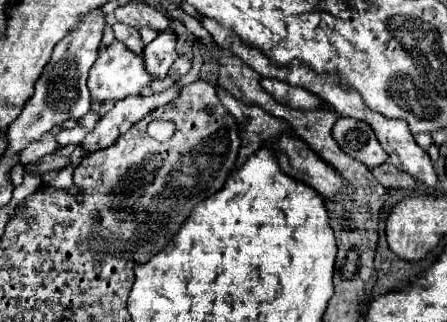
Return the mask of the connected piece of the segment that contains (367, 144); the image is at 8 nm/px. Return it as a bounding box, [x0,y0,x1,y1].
[331,118,387,168]

